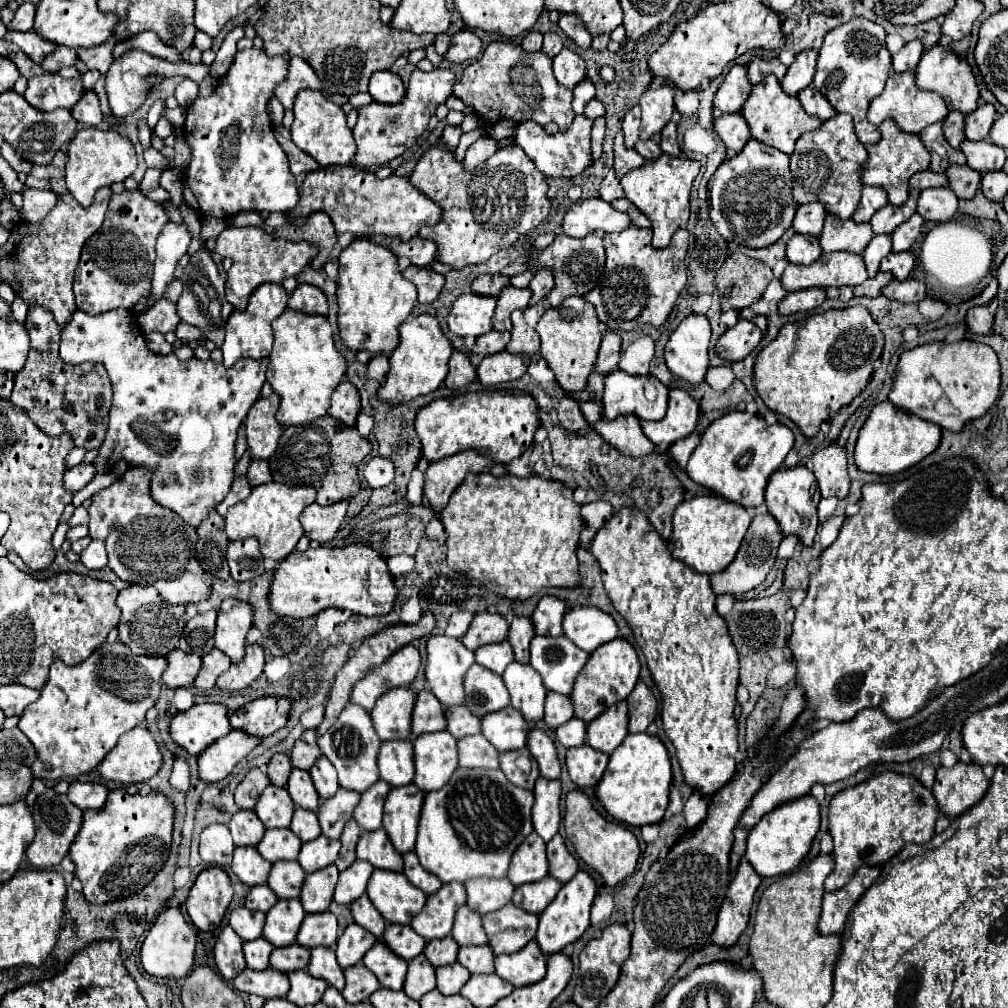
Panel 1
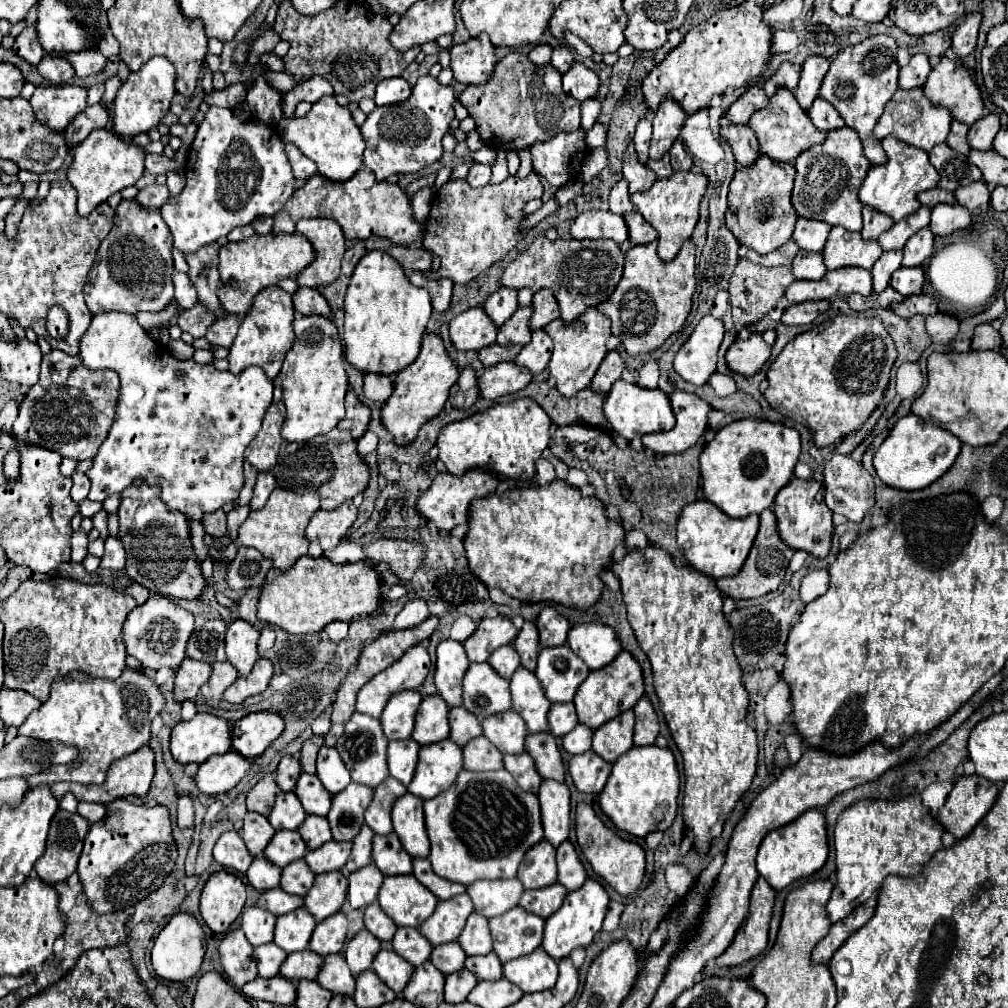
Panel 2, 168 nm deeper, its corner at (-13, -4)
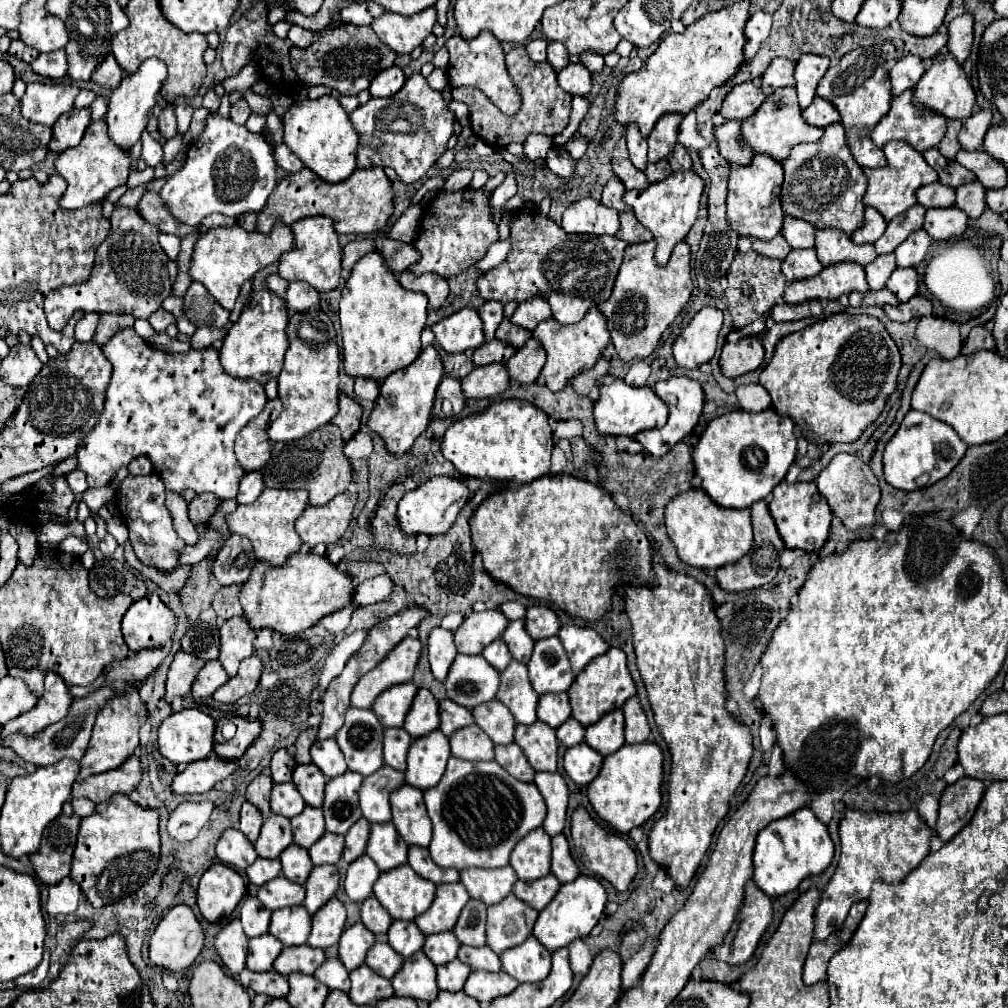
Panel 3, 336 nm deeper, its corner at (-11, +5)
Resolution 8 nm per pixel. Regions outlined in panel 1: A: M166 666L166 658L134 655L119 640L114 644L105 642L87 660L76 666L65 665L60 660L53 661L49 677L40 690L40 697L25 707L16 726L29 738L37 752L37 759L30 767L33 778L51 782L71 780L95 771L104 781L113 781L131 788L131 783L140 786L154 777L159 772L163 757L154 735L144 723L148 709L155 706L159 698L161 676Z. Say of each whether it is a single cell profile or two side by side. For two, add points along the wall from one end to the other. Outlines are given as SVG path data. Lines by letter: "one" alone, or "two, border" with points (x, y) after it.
A: two, border (143, 725), (138, 725), (125, 732), (116, 742), (115, 746), (95, 767), (95, 770)

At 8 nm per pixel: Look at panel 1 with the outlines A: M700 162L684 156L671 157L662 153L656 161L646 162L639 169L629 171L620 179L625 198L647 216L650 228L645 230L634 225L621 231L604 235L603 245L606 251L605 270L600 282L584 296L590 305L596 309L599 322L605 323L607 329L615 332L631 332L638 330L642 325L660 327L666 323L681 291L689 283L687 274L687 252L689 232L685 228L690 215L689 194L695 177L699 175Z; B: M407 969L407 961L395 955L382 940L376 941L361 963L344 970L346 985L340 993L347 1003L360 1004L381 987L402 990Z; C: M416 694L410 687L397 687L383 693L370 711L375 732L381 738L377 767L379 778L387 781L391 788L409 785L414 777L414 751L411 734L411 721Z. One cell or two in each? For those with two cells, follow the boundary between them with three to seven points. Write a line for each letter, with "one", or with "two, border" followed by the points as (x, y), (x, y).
A: two, border (650, 228), (650, 243), (655, 248), (666, 246), (672, 235), (680, 227), (684, 228)
B: two, border (362, 961), (362, 964), (378, 980), (381, 986)
C: two, border (412, 738), (397, 739), (382, 741)

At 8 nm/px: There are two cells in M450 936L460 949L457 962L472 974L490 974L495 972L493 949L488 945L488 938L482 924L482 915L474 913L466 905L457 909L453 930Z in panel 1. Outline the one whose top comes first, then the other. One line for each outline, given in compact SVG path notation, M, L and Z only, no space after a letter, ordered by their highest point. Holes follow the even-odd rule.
M467 904L457 909L450 936L460 947L488 944L488 938L483 929L482 915L471 911Z
M488 944L460 947L457 962L472 974L490 974L495 972L495 954Z

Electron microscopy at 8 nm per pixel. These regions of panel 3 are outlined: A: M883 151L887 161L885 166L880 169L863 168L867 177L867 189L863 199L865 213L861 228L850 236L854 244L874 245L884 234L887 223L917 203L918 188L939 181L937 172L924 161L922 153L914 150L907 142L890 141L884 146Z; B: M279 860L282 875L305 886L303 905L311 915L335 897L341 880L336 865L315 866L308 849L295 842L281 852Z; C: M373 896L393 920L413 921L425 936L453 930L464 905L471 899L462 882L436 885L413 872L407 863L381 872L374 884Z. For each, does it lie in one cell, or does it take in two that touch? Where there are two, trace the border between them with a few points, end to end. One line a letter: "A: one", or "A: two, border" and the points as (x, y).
A: two, border (865, 207), (873, 207), (886, 223)
B: two, border (314, 865), (308, 875), (302, 884)
C: two, border (437, 885), (430, 905), (412, 920)

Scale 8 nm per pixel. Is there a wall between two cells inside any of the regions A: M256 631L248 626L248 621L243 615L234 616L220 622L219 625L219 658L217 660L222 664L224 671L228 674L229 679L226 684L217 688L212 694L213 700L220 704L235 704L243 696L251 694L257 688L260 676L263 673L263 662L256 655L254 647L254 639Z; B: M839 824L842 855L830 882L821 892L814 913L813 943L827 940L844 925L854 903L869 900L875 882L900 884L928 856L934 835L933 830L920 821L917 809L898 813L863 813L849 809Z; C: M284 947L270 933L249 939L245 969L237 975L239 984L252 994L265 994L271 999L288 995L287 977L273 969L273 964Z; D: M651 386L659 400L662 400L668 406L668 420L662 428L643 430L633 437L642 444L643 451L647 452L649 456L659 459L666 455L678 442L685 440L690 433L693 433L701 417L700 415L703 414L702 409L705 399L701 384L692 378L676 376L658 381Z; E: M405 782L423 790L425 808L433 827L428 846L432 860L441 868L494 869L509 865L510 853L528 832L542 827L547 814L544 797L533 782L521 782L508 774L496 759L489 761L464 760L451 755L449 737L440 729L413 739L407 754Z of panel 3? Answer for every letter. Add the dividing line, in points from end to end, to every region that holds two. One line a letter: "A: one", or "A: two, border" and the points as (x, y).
A: two, border (255, 654), (245, 658), (238, 665), (237, 672), (229, 678)
B: one
C: two, border (245, 969), (253, 971), (272, 969)
D: one
E: two, border (451, 755), (446, 762), (446, 767), (439, 781), (423, 790)

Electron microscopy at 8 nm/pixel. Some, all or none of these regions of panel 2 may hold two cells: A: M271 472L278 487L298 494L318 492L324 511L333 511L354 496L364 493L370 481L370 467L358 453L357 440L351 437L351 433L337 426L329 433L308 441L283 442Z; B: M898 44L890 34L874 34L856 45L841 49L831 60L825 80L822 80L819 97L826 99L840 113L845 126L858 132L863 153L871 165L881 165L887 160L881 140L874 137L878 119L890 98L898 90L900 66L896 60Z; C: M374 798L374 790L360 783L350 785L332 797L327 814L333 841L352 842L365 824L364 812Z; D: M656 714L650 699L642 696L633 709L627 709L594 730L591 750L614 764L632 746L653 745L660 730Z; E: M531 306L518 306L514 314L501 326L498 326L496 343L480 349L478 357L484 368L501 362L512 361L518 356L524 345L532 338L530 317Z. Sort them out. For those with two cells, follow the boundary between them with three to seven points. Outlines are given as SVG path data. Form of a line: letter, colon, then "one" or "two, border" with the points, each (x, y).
A: one
B: one
C: one
D: two, border (633, 709), (634, 728), (632, 740), (634, 745)
E: two, border (496, 343), (516, 343), (522, 346)

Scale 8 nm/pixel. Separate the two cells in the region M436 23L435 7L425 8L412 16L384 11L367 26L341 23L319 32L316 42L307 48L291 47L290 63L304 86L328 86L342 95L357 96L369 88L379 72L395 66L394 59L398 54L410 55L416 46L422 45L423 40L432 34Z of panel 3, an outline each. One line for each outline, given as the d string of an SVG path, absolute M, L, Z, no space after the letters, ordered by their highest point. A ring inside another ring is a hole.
M435 7L425 8L412 16L385 12L373 18L369 24L383 44L387 44L396 55L410 55L416 46L432 34L437 23Z
M345 23L319 32L316 42L307 48L291 47L289 56L292 69L304 86L328 86L346 96L357 96L367 90L379 72L395 66L397 57L396 52L379 40L370 25Z

